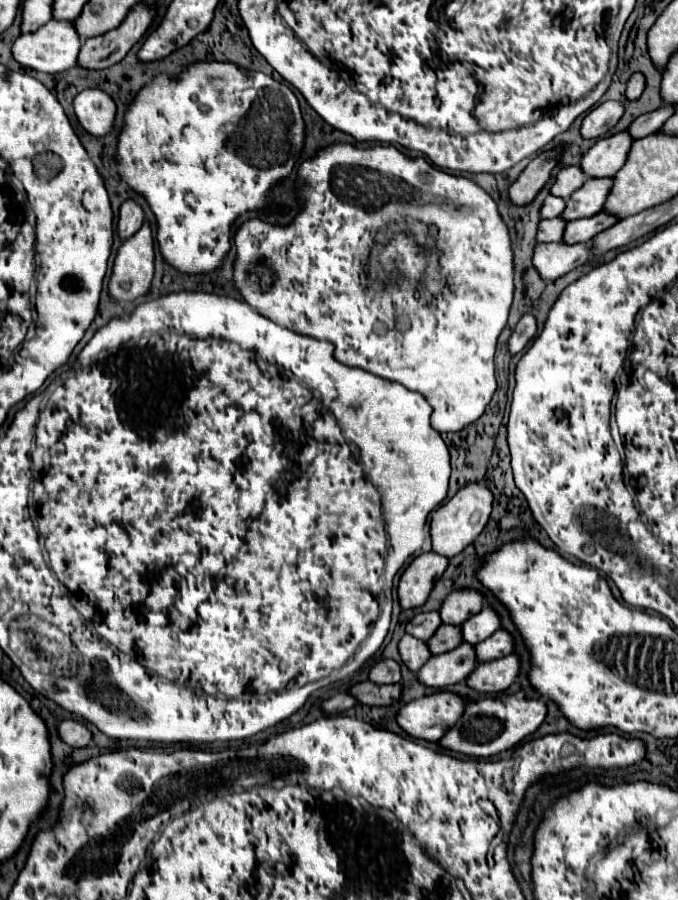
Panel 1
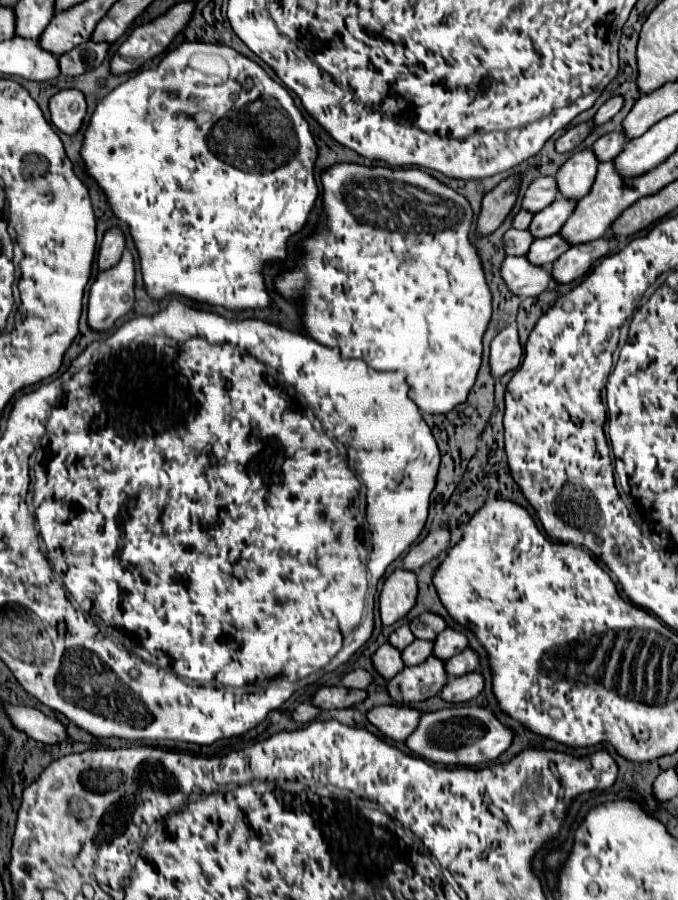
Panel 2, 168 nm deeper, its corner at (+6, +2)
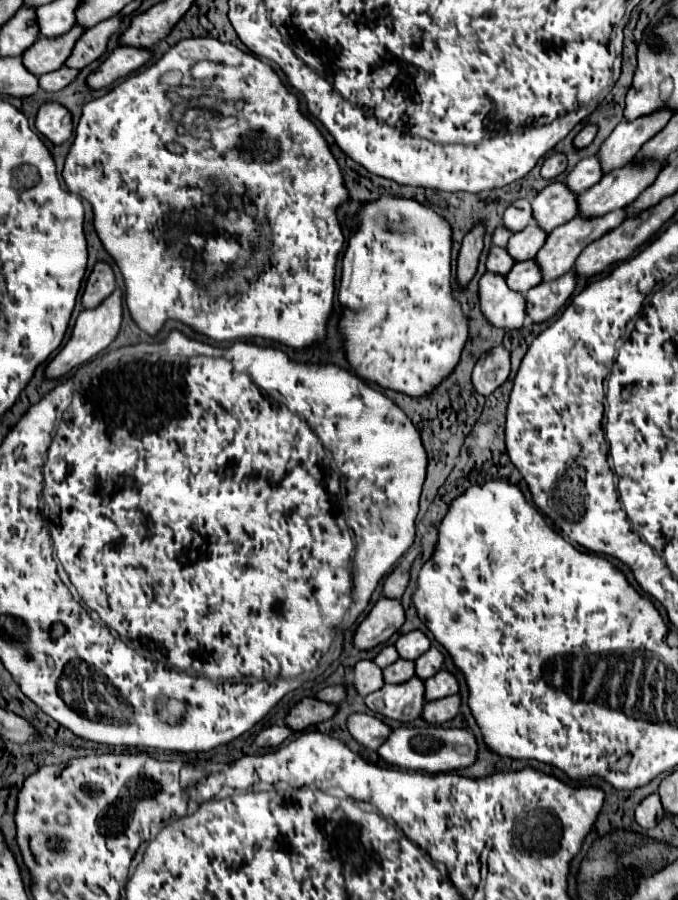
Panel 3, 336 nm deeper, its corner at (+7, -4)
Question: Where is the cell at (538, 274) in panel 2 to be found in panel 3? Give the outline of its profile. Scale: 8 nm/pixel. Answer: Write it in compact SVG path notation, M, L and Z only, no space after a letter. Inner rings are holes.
M485 272L479 280L479 298L485 318L499 328L521 328L527 318L525 294L507 286L505 276L497 272Z

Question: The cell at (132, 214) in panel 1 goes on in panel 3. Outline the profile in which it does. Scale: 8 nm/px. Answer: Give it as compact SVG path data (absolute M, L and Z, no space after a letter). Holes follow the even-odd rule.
M97 262L89 280L87 280L87 288L83 292L83 304L85 308L93 308L97 306L103 298L107 298L113 290L117 288L115 284L115 274L113 268L107 262Z

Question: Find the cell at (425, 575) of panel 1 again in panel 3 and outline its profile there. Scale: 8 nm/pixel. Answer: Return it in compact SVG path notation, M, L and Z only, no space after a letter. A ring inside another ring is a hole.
M379 598L367 618L355 632L355 646L359 650L371 650L377 644L387 642L405 622L405 608L399 598Z

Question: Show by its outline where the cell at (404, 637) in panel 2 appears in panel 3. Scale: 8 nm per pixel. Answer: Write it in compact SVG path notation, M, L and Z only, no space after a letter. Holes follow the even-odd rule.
M385 646L377 656L375 656L375 664L377 666L387 666L387 664L393 664L395 660L399 658L399 654L397 654L397 648L395 646Z

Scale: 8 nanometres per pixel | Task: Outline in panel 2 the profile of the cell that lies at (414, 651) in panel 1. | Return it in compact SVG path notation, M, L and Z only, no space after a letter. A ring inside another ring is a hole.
M382 644L372 654L372 666L384 680L390 680L404 668L404 662L400 658L400 650L396 650L390 644Z

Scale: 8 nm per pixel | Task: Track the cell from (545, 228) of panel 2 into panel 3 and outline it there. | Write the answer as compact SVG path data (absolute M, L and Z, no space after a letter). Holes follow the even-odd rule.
M529 224L527 230L521 230L519 234L513 234L509 238L507 250L511 250L511 256L515 260L527 260L527 258L535 258L535 254L541 250L541 246L547 240L547 232L537 226L537 224Z

